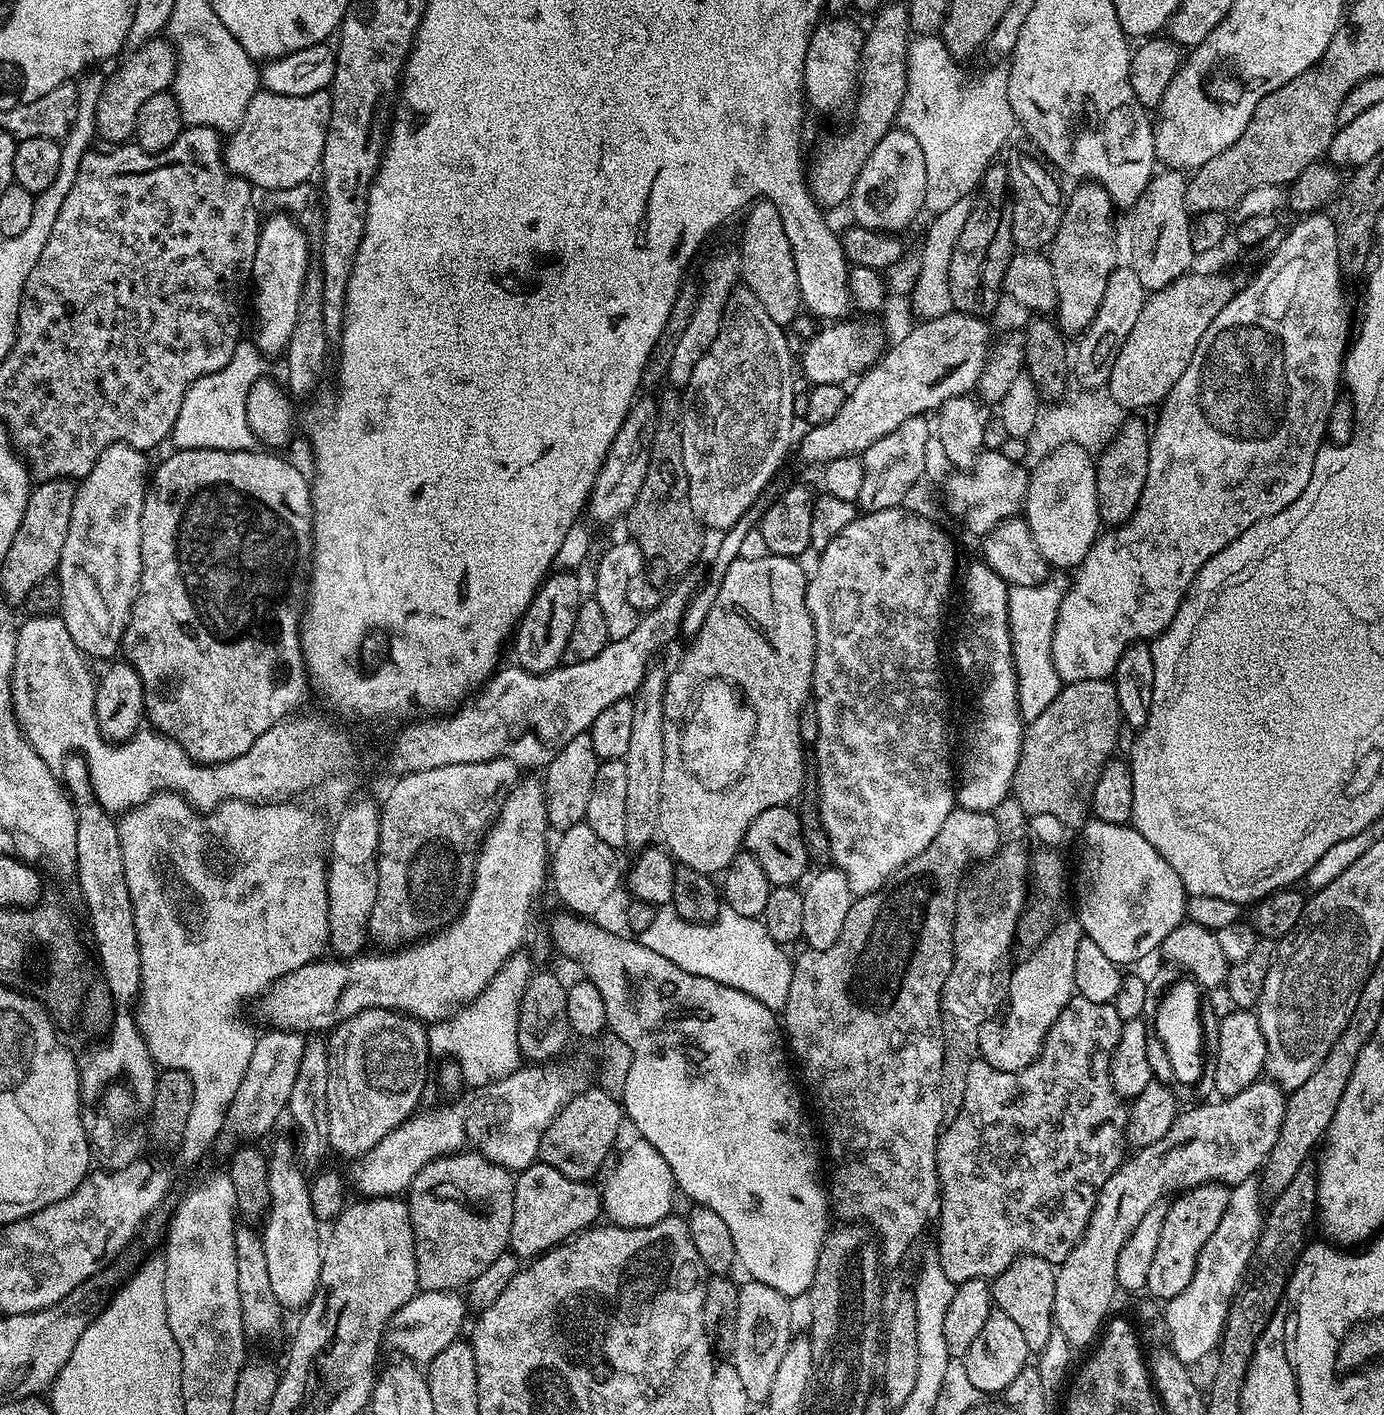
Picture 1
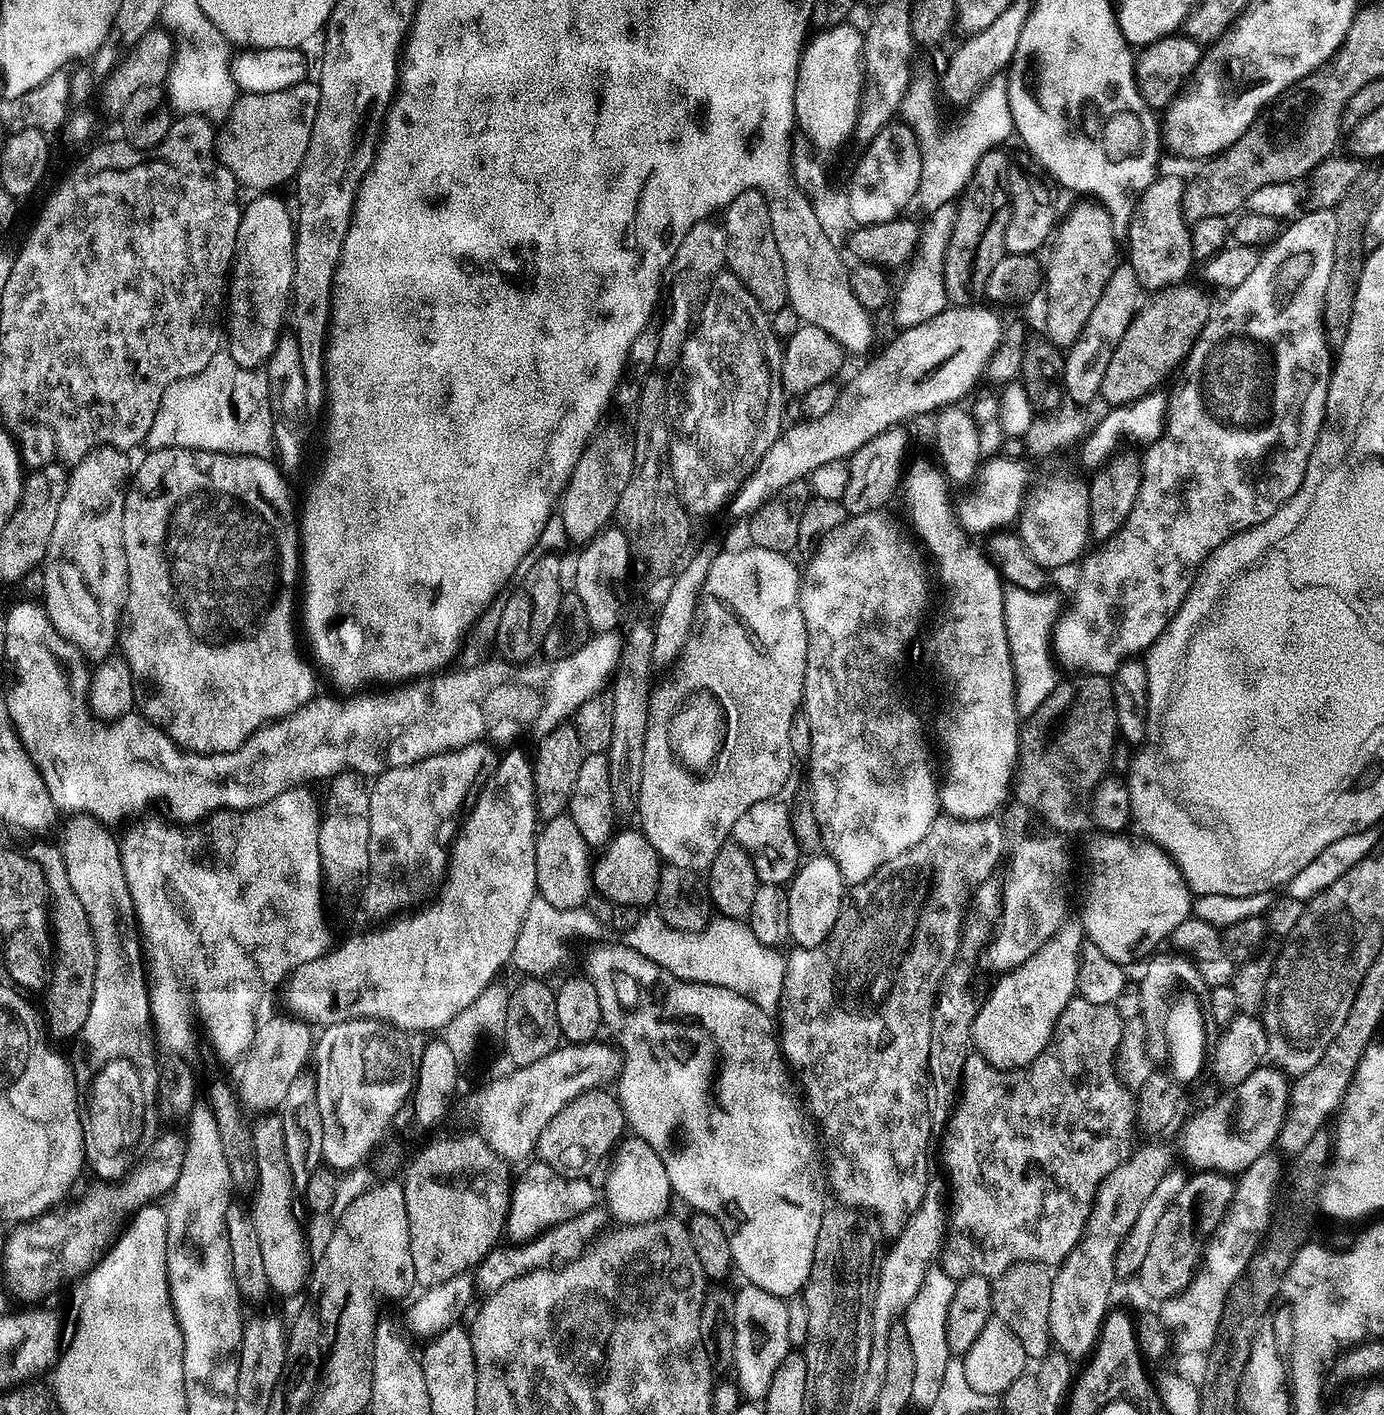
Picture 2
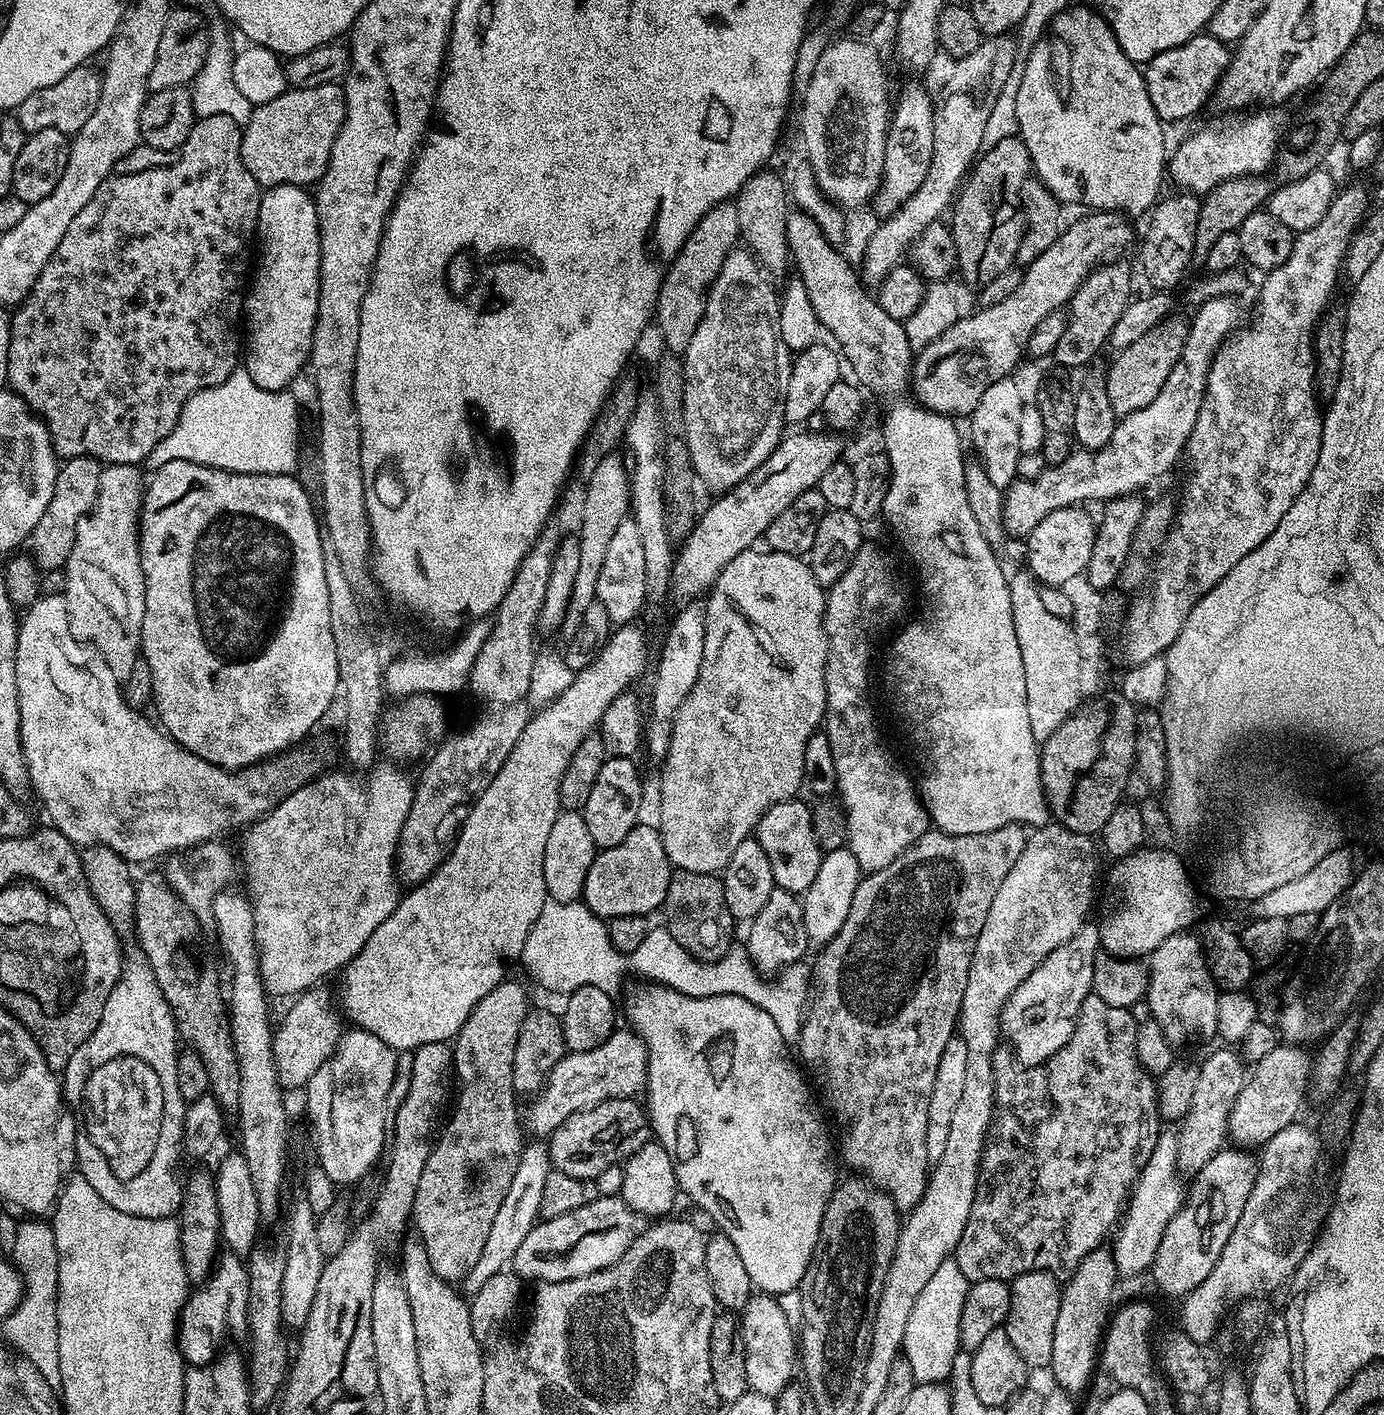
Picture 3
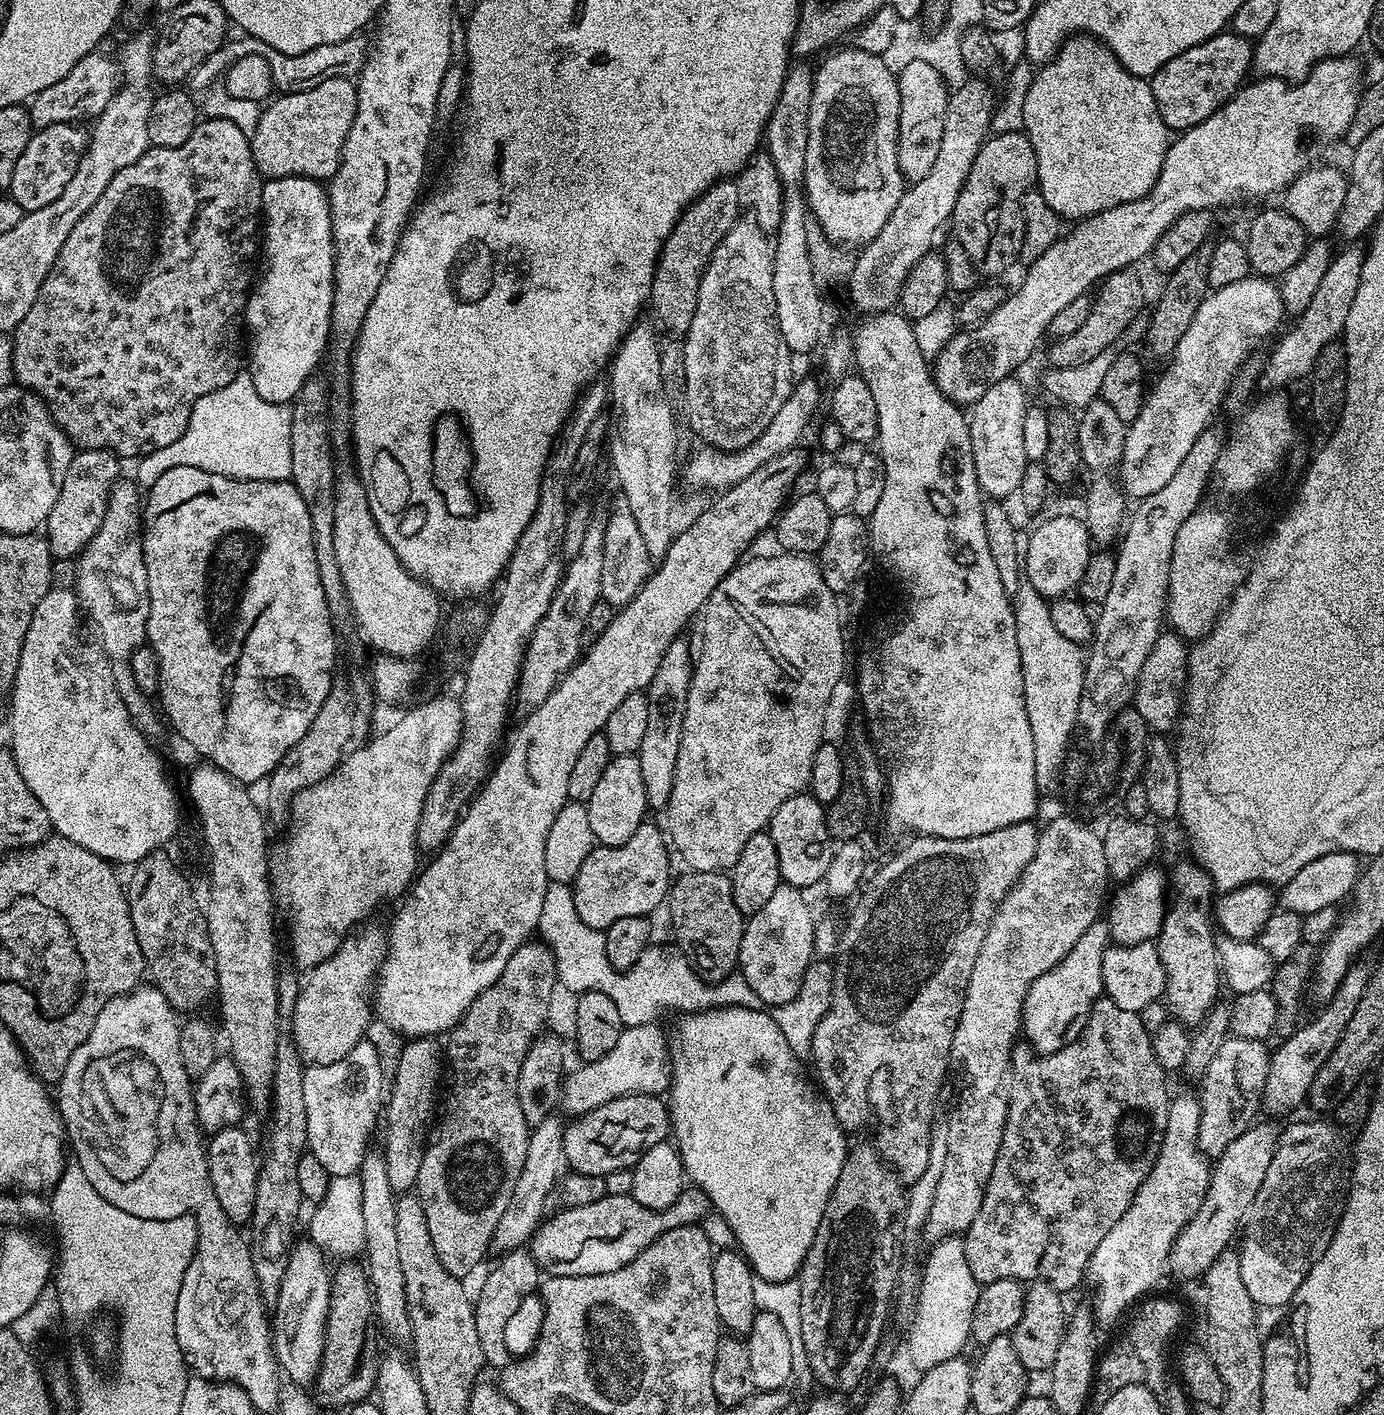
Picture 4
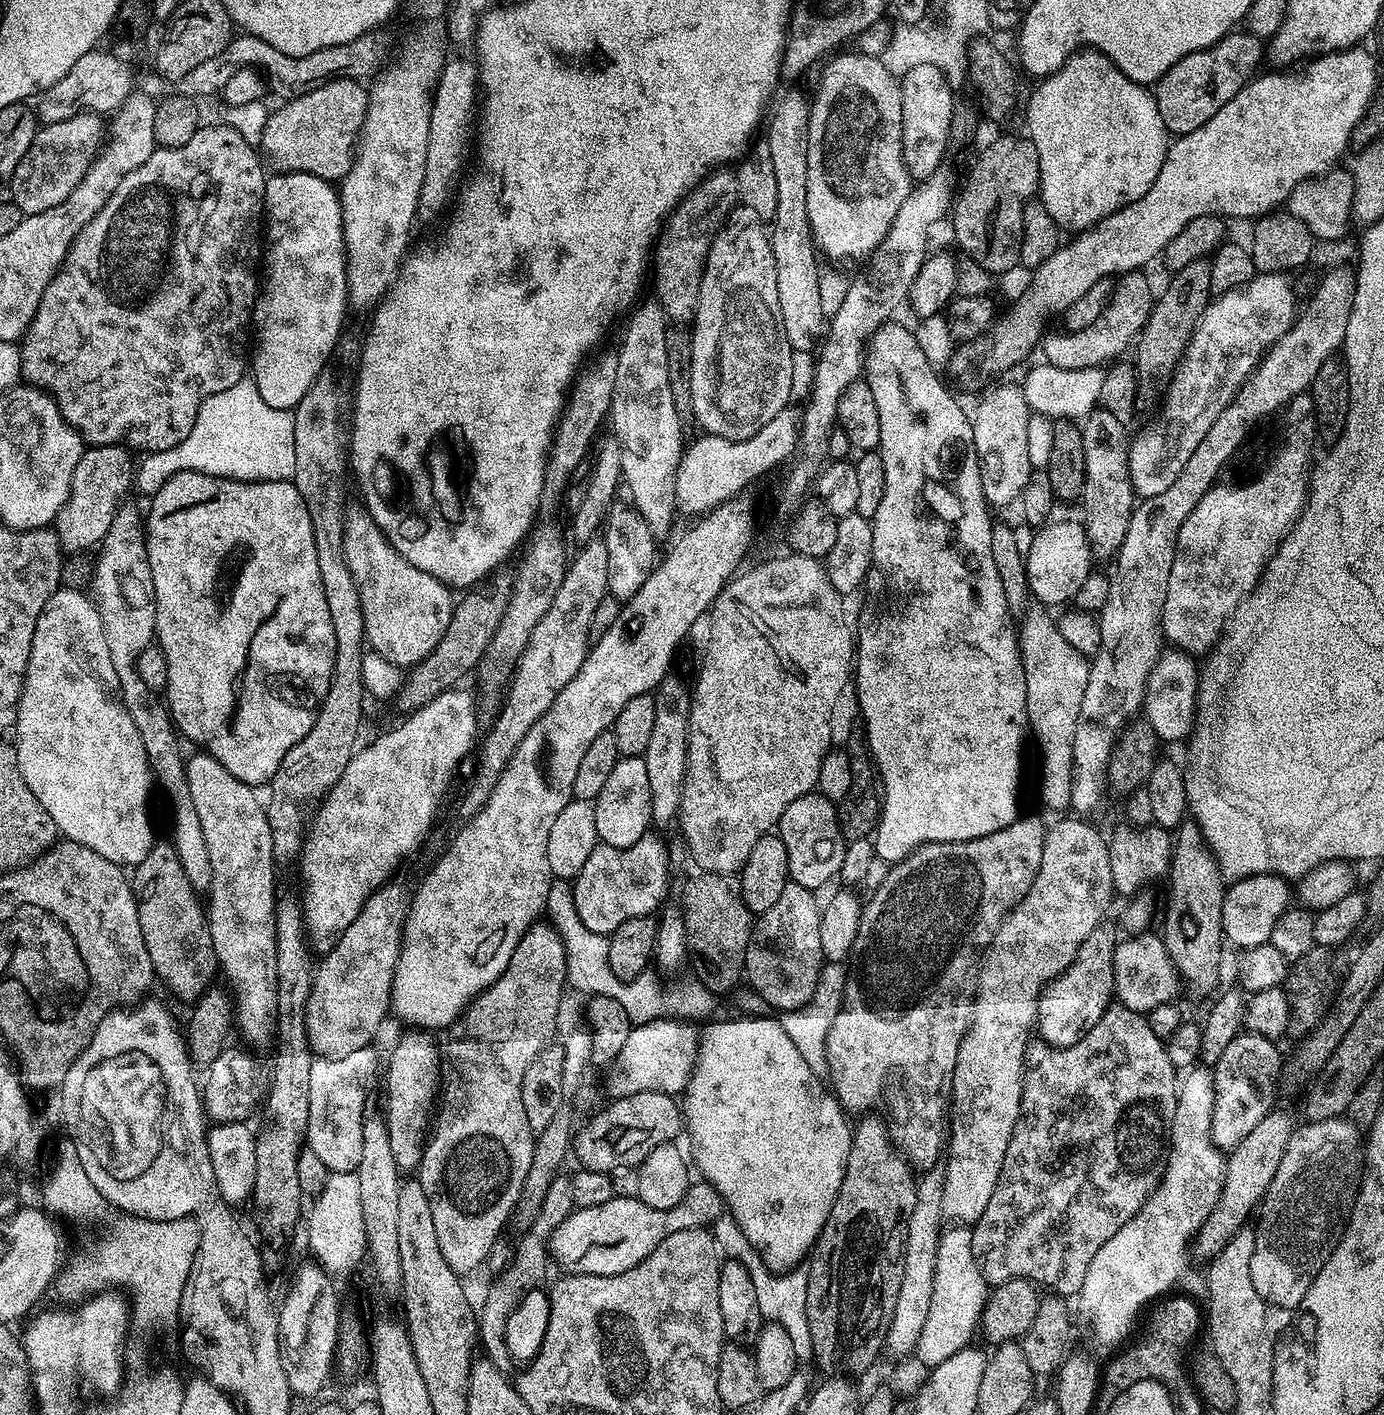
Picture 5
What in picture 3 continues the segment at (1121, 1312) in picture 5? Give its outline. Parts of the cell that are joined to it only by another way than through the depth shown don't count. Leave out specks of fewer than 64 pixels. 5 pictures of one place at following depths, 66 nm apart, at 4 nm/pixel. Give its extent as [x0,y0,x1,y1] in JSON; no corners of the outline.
[1110,1131,1186,1276]

